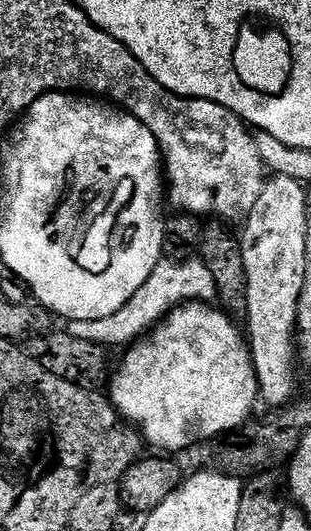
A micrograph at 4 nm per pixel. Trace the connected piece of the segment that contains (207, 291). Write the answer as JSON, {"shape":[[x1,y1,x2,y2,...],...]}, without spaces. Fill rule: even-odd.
{"shape":[[193,257,193,260,185,263,179,263,183,261,171,261,162,259,158,262,141,294,131,297,131,301,123,309,119,309,119,313,115,313,111,317,92,319,82,323,70,322,67,327,69,334,79,337,83,341,100,343,109,349,121,346,124,348,152,331,170,311,175,311,186,303,211,303,216,300,218,294,215,279,200,258]]}

